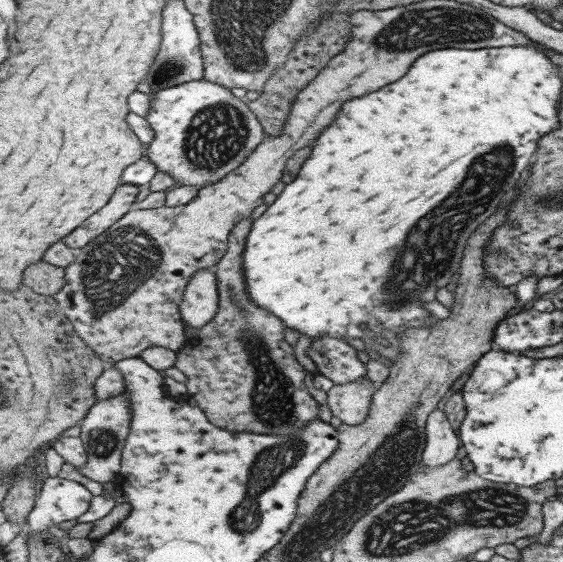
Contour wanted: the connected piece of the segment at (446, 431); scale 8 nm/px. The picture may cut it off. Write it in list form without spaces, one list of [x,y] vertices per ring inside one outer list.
[[[437,408],[428,414],[424,427],[425,443],[422,454],[424,467],[438,468],[457,457],[459,436],[454,433],[446,414]]]

